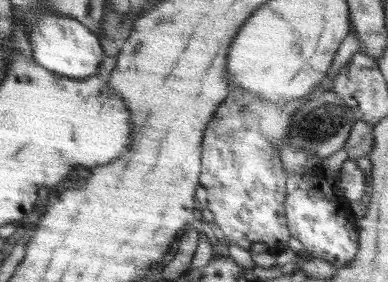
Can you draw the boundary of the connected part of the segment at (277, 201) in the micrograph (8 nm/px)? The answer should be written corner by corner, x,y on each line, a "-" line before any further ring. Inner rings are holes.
352,28
340,50
337,51
327,77
313,91
314,94
310,93
305,97
293,99
293,101
286,103
271,103
269,105
268,101
254,99
251,93
241,87
236,87
223,99
220,107
214,111
208,120
201,143
201,172
196,186
196,201
200,208
204,207
212,211
215,217
214,222
218,224
217,227
222,229
222,233
226,235
228,241
247,249
252,255
268,253
276,256
289,248
290,230
286,225
284,207
285,183
288,174
282,166
277,147
287,145
285,141
291,133
290,121
292,114
295,114
294,111
303,106
306,100
310,101
316,94
330,90
334,86
335,75
350,63
354,55
360,53
359,39
355,34
356,32

